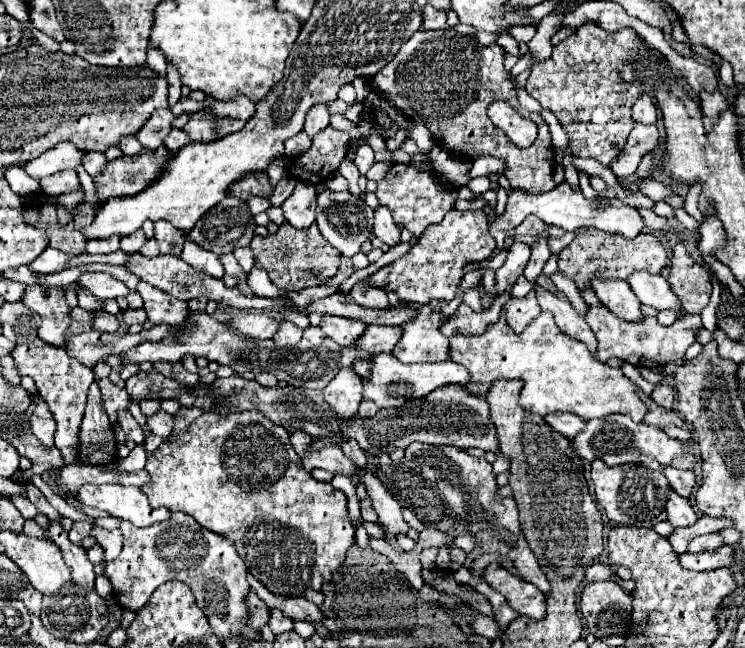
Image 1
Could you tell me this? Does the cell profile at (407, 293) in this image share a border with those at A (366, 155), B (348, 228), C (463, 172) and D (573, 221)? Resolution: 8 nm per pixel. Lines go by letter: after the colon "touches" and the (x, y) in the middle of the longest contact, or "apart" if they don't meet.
A: apart
B: apart
C: apart
D: touches (492, 237)

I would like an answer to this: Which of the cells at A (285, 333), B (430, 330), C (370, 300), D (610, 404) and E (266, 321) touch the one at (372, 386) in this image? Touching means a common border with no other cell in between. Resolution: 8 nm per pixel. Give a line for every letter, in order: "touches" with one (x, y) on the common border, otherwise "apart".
A: apart
B: touches (417, 362)
C: apart
D: touches (465, 367)
E: apart

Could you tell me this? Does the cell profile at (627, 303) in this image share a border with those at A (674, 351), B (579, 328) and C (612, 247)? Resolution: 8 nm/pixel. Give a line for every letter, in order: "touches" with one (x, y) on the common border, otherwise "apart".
A: touches (617, 315)
B: apart
C: touches (605, 279)

